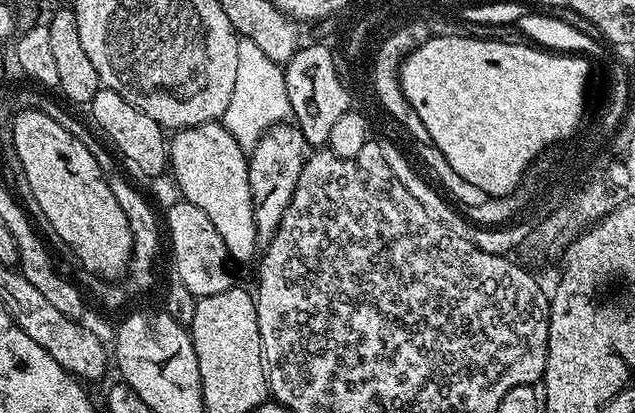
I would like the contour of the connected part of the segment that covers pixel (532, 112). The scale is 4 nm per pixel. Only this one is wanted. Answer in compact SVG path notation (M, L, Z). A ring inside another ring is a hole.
M468 34L465 37L439 37L432 36L426 40L420 48L414 48L402 61L399 70L399 84L402 88L402 97L406 101L406 107L414 113L417 118L421 118L425 130L429 132L429 138L433 144L448 160L449 166L461 174L465 181L471 182L478 189L483 190L488 198L502 198L510 196L523 183L523 175L530 163L541 155L552 145L558 145L566 141L566 136L574 137L580 127L579 119L583 116L583 91L587 88L587 64L584 57L574 54L556 54L550 50L544 50L530 43L513 44L506 40L494 38L484 38L485 40L474 40L474 35Z

